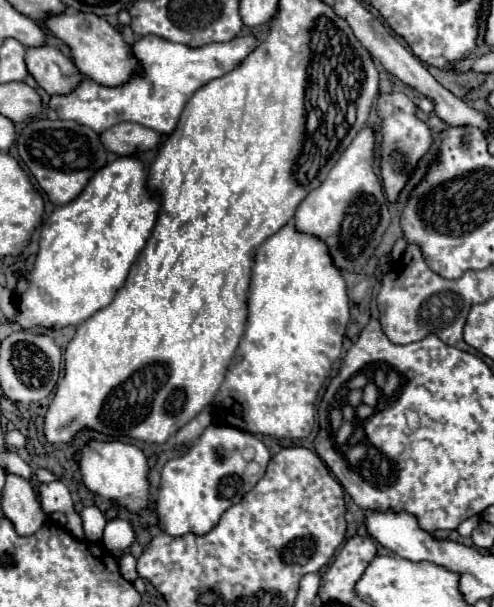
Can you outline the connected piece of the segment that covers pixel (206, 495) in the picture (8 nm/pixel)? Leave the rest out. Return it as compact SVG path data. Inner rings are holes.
M210 424L202 436L198 438L196 444L192 444L180 458L174 458L170 462L164 464L162 468L162 482L160 482L160 494L156 498L156 512L158 512L158 518L160 518L160 528L170 534L170 536L184 536L188 532L192 534L206 534L210 532L220 516L230 508L234 506L236 502L240 502L244 498L246 492L250 492L256 482L264 476L264 470L268 466L268 460L270 460L270 452L266 448L266 454L260 452L264 450L266 446L254 436L254 434L248 434L248 432L242 432L238 428L232 428L232 426L216 426L216 424ZM248 448L256 448L256 454L258 454L258 468L256 472L250 470L250 462L248 462Z

